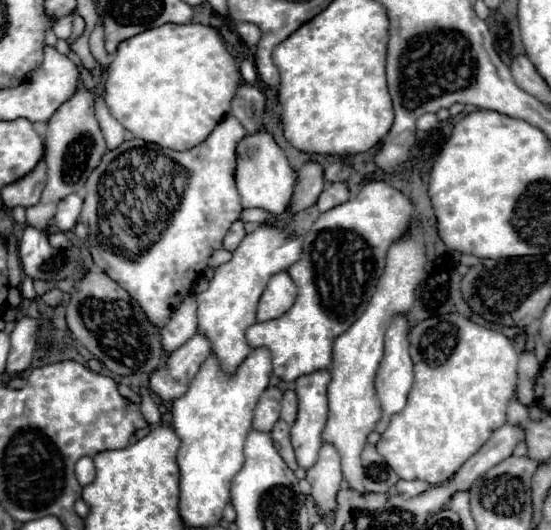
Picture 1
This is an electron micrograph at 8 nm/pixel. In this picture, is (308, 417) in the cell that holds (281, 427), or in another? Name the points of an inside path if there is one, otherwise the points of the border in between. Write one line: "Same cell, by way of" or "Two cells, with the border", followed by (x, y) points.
Two cells, with the border (291, 425), (291, 442), (297, 457), (297, 462), (299, 463), (301, 470)

